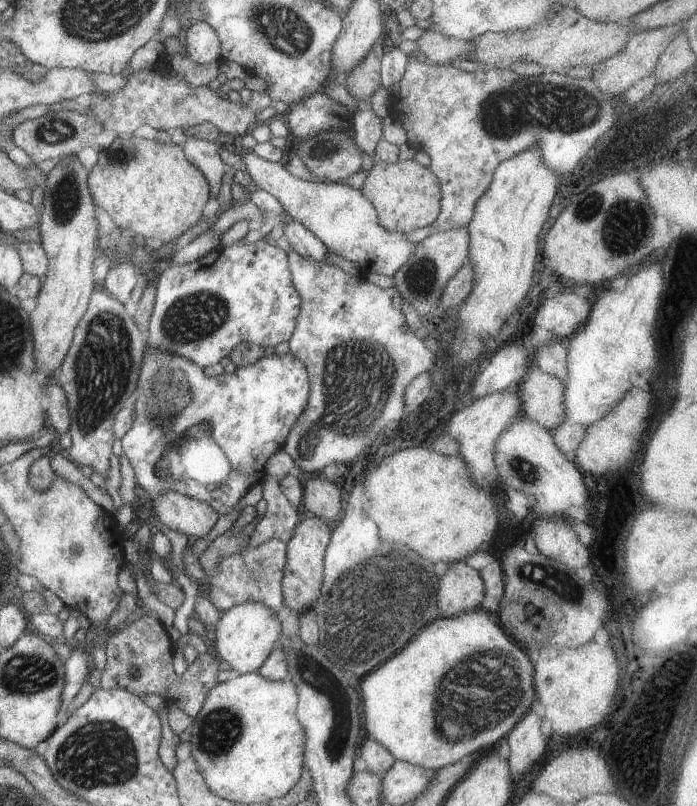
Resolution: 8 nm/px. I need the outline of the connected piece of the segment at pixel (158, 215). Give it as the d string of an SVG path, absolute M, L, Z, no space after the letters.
M133 136L117 138L109 148L100 151L98 162L87 174L87 186L93 204L104 209L116 227L144 239L161 240L164 246L176 245L184 232L203 219L202 210L212 196L206 178L198 168L188 162L182 146Z

